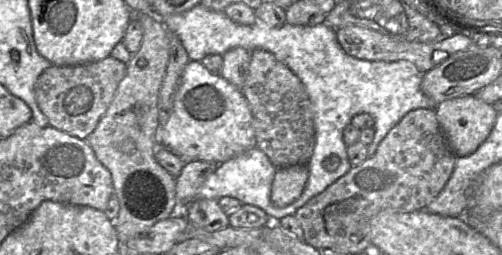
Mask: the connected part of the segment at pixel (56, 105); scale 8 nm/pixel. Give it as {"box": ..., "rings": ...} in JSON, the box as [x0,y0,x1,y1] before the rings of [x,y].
{"box":[34,55,127,140],"rings":[[[109,55],[89,64],[51,65],[45,69],[35,82],[34,92],[49,126],[86,140],[109,108],[126,68],[127,64]]]}

